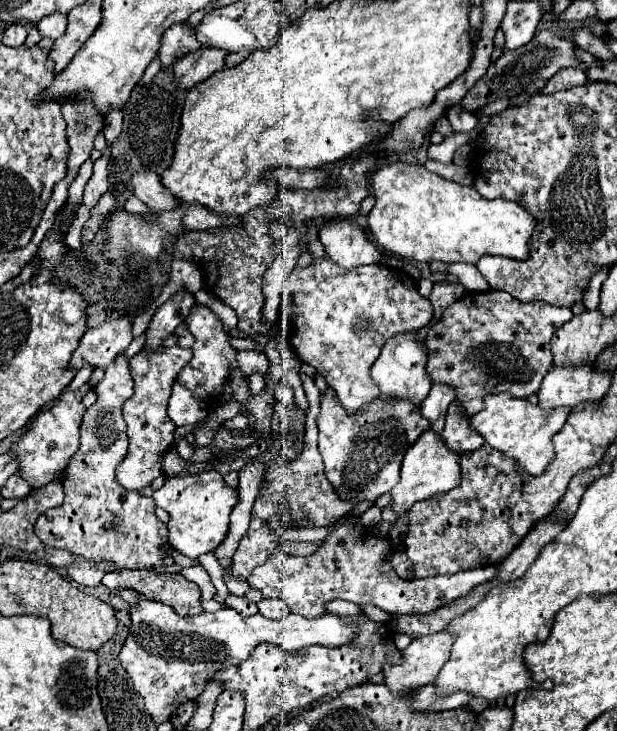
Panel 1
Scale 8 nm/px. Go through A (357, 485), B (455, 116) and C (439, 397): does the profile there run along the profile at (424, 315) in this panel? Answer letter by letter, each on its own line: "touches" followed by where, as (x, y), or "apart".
A: touches (342, 405)
B: apart
C: apart

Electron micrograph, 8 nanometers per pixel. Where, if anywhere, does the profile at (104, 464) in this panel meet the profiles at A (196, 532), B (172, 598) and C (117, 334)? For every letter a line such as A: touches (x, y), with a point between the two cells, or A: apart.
A: touches (167, 533)
B: touches (124, 568)
C: touches (112, 362)

